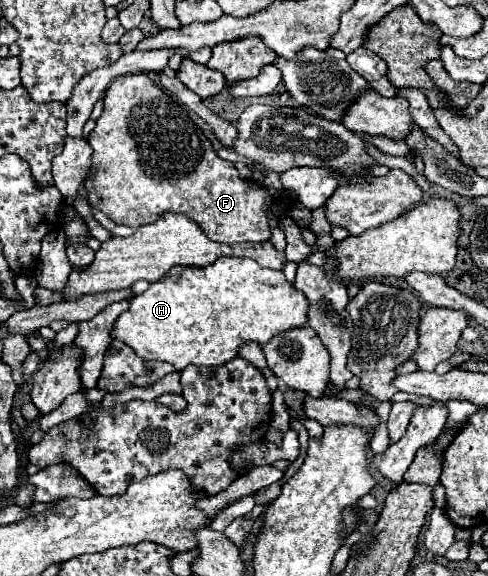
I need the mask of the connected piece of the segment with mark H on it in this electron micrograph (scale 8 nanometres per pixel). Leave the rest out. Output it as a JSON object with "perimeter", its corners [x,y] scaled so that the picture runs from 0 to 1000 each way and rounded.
{"perimeter":[[[453,446],[432,464],[359,464],[350,481],[309,491],[297,509],[277,512],[264,540],[236,557],[232,589],[256,592],[285,620],[305,627],[342,627],[363,644],[375,644],[383,634],[453,637],[482,623],[490,606],[510,592],[539,599],[568,578],[621,568],[629,561],[629,540],[629,516],[588,491],[576,470],[543,467],[506,446]]]}

